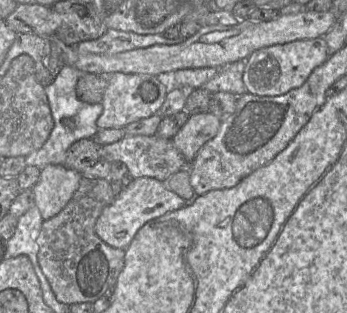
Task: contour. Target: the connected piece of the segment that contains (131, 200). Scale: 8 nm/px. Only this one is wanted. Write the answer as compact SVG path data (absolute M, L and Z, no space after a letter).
M149 177L135 178L111 204L104 207L96 221L95 232L106 244L125 250L145 223L185 205L185 200L168 189L166 183Z

